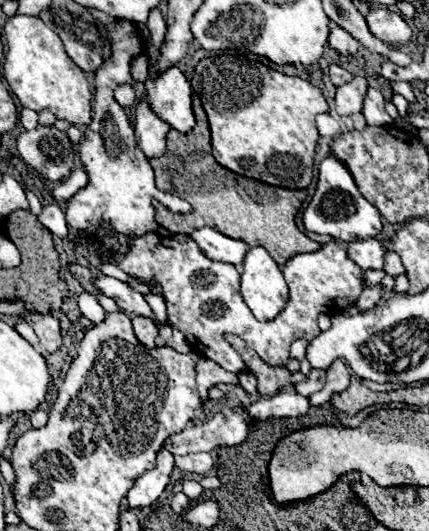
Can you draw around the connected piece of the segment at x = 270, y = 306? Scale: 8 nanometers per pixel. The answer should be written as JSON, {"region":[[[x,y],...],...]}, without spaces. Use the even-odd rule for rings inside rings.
{"region":[[[261,246],[249,248],[247,256],[241,264],[241,296],[243,296],[245,304],[251,308],[251,312],[255,314],[257,320],[273,320],[287,304],[289,290],[287,290],[285,278],[281,274],[281,268],[269,256],[269,252]]]}

